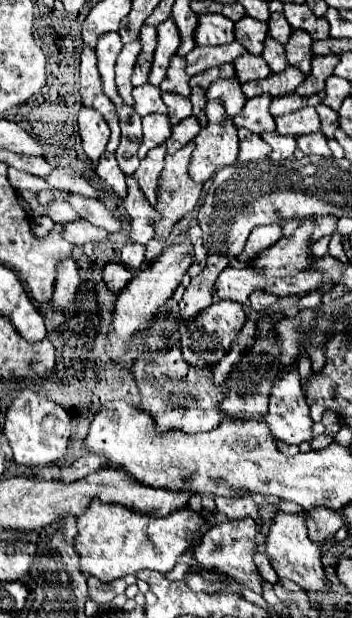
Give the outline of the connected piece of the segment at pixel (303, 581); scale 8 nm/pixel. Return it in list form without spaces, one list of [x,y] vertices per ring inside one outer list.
[[[279,511],[273,515],[271,527],[265,535],[265,555],[271,557],[273,567],[279,577],[295,581],[305,591],[309,591],[309,589],[325,591],[327,589],[319,545],[307,537],[307,513],[305,511],[301,511],[301,513]]]

